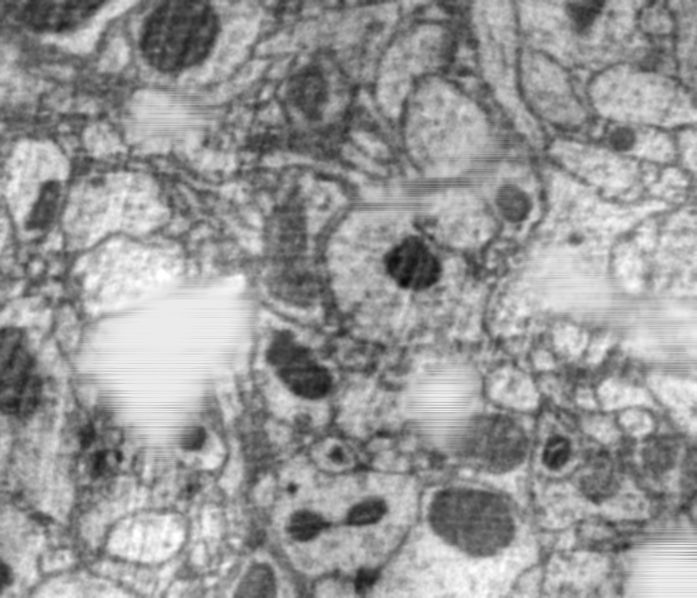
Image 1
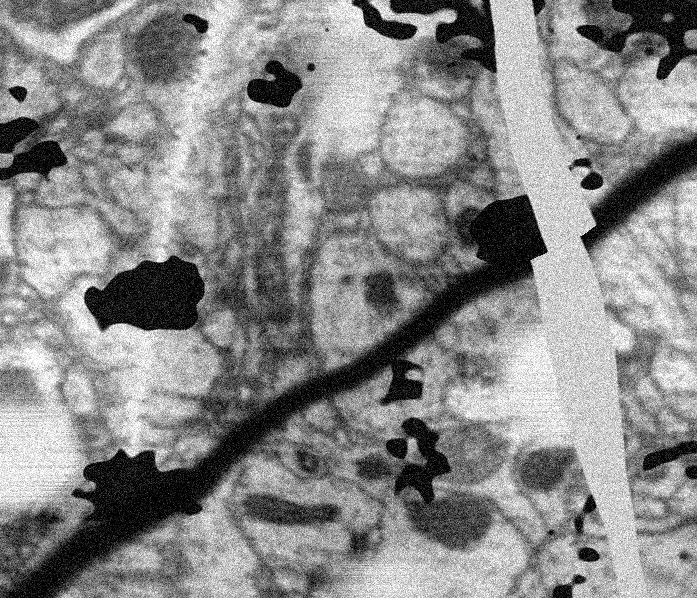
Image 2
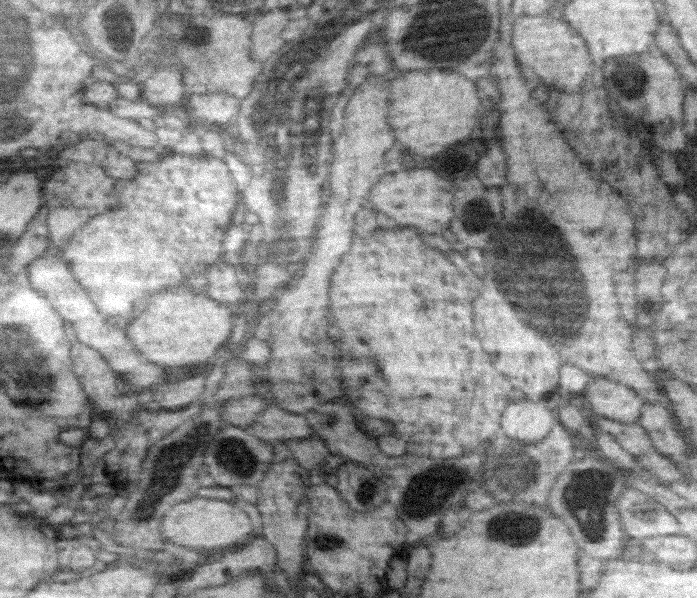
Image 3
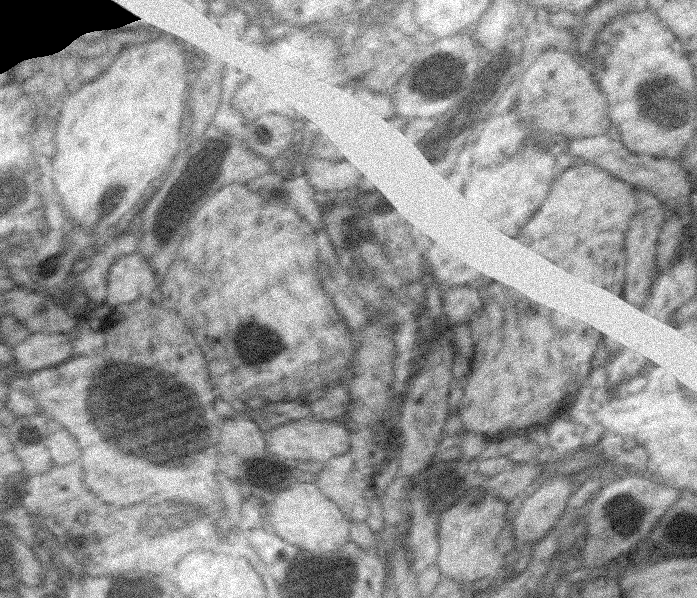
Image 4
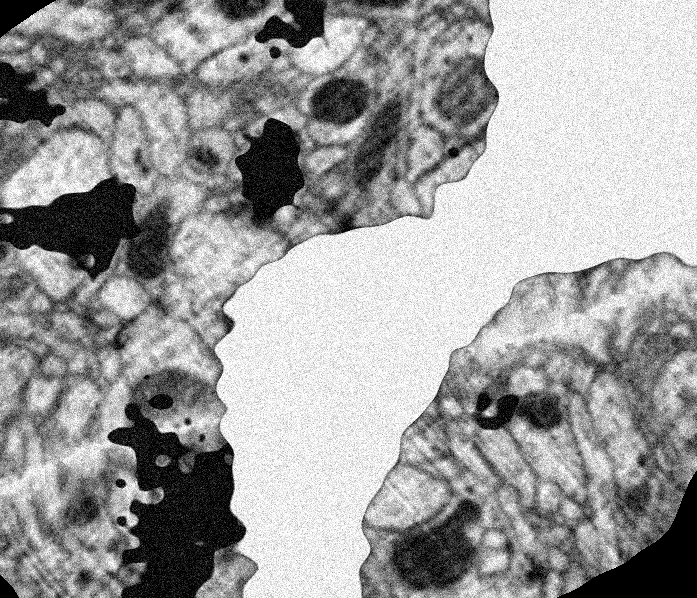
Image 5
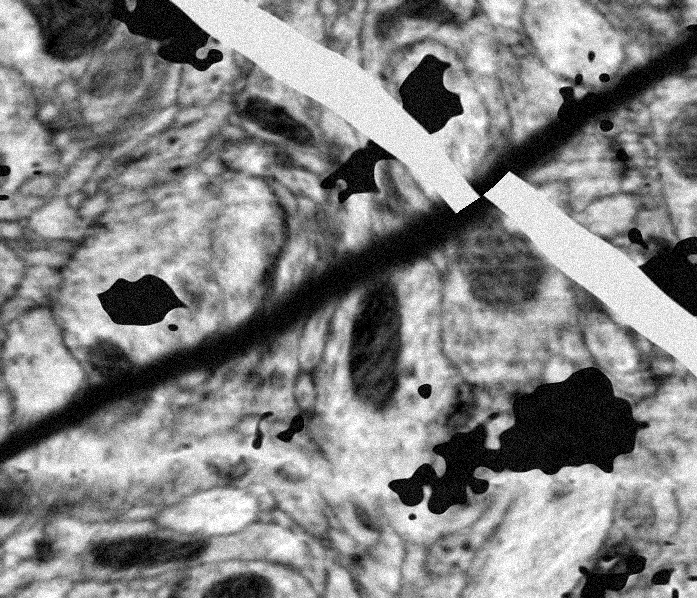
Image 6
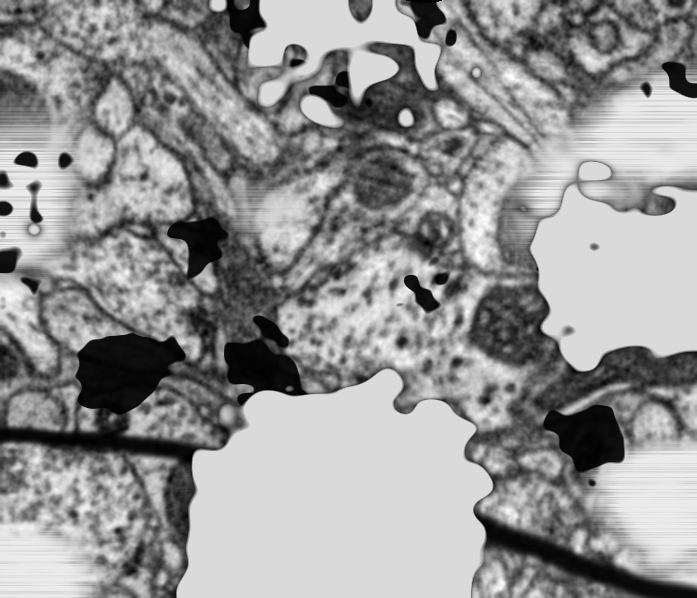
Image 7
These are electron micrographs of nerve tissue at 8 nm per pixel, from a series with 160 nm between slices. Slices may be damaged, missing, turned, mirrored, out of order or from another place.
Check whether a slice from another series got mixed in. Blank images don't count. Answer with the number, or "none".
7

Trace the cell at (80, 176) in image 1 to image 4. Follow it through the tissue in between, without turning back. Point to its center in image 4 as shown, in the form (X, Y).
(640, 244)

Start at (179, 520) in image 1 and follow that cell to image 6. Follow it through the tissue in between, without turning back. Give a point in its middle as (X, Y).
(221, 510)

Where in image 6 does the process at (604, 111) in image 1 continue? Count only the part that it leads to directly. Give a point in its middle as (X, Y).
(575, 41)

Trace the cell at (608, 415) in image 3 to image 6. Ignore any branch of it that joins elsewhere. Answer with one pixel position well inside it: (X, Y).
(613, 349)

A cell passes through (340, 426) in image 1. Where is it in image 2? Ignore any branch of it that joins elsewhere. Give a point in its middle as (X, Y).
(320, 411)

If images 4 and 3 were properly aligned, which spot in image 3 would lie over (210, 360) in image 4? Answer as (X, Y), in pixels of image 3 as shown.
(475, 321)

